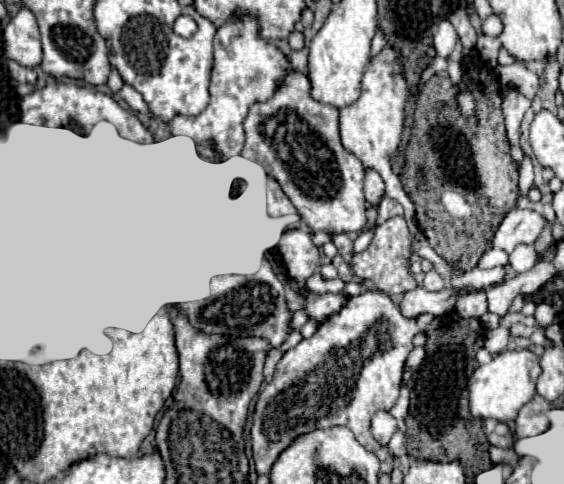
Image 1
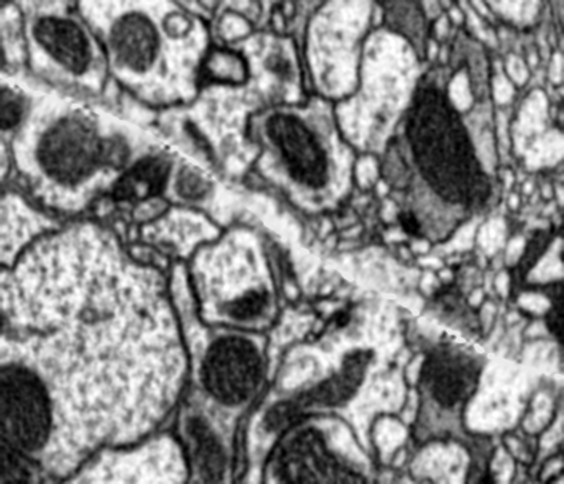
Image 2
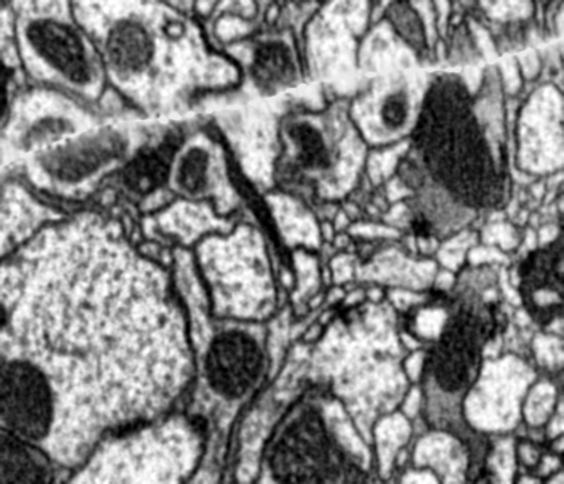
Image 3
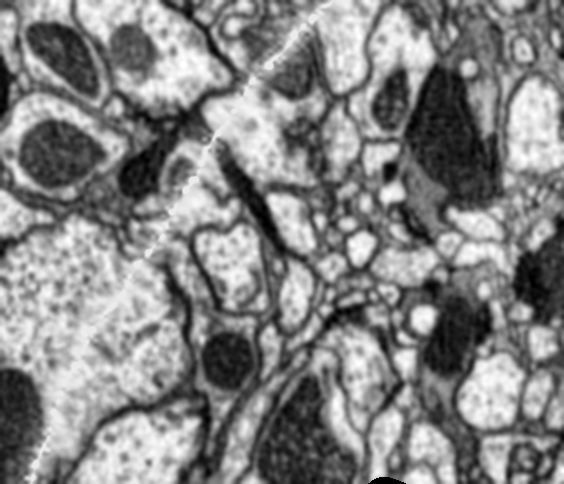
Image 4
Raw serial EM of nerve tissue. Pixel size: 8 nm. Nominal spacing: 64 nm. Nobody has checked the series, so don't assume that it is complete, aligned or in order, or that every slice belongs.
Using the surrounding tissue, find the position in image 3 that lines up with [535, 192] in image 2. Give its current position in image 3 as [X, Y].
[548, 193]

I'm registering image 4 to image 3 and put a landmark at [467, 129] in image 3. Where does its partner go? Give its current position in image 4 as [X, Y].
[462, 125]

